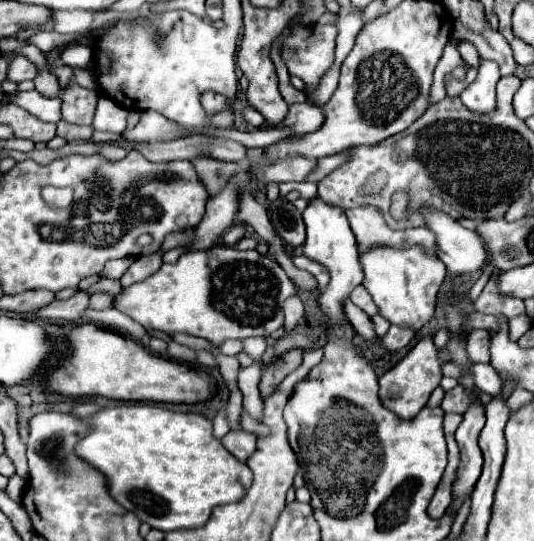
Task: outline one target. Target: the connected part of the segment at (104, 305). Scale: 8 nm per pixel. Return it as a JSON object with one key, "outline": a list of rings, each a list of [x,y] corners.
{"outline":[[[95,292],[91,296],[91,308],[93,310],[107,310],[111,306],[111,302],[113,302],[113,296],[107,292]]]}

